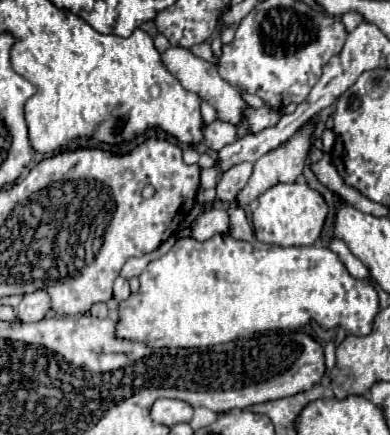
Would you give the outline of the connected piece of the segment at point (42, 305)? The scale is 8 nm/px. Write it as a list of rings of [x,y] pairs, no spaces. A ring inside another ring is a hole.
[[[35,291],[23,297],[23,301],[17,307],[17,317],[23,323],[35,323],[41,321],[51,309],[51,301],[47,291]]]

